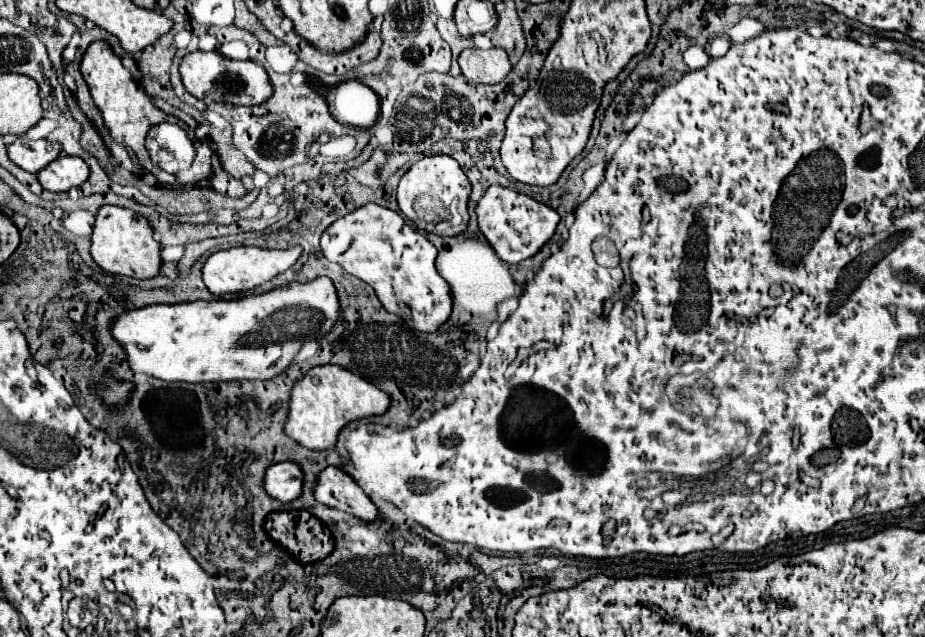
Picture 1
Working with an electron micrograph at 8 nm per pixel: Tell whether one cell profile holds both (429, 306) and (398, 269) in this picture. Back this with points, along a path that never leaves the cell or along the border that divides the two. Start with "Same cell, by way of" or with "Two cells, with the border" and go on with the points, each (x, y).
Same cell, by way of (407, 289)

